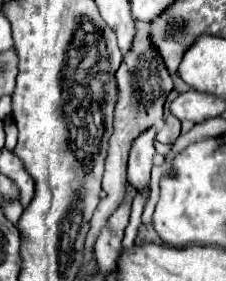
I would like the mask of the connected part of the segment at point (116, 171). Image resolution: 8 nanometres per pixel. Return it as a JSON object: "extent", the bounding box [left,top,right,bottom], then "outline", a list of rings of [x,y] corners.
{"extent":[83,21,173,265],"outline":[[[137,21],[137,33],[133,39],[133,49],[129,49],[129,53],[123,57],[121,67],[117,69],[117,105],[115,105],[115,119],[113,119],[113,135],[109,139],[109,153],[105,159],[105,175],[103,175],[103,189],[107,193],[105,199],[101,199],[101,203],[97,205],[97,211],[93,213],[89,225],[89,237],[85,239],[85,261],[83,265],[87,265],[93,259],[93,245],[97,241],[97,233],[101,233],[101,229],[105,227],[105,221],[109,217],[109,213],[113,213],[113,209],[117,209],[117,205],[121,205],[121,197],[125,195],[125,185],[127,185],[127,157],[129,157],[129,149],[131,149],[131,141],[135,141],[135,137],[139,137],[145,129],[155,127],[157,123],[163,121],[163,105],[167,101],[167,95],[173,91],[173,79],[165,67],[165,63],[161,61],[161,55],[157,53],[157,49],[153,49],[151,37],[149,37],[149,25],[147,21]]]}

